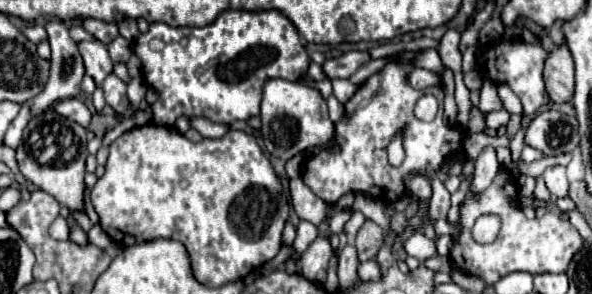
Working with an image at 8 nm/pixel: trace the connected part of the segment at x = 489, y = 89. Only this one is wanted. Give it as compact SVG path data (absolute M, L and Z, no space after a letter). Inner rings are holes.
M485 81L483 87L481 87L481 101L479 101L477 109L479 109L481 113L489 113L489 111L501 109L501 107L503 107L503 105L501 105L501 101L499 101L499 97L497 97L495 85L493 85L491 81Z

